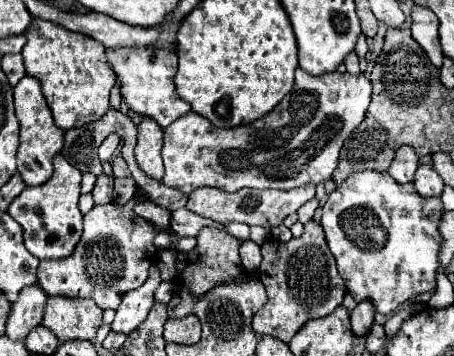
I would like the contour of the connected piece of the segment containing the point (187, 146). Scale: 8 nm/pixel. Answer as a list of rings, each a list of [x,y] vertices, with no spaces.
[[[302,68],[296,70],[296,82],[292,92],[284,96],[284,100],[262,120],[252,124],[244,124],[238,128],[216,128],[200,114],[188,112],[164,128],[164,148],[162,158],[166,166],[166,174],[162,182],[166,186],[180,188],[190,194],[200,186],[214,186],[226,192],[236,192],[242,188],[276,188],[276,190],[292,190],[304,184],[320,184],[332,176],[338,166],[338,156],[344,140],[350,132],[362,122],[368,104],[370,104],[372,84],[364,78],[364,74],[324,74],[322,78],[308,76]]]

